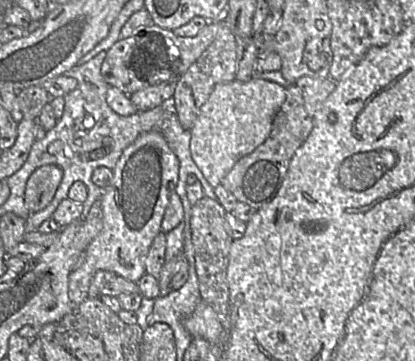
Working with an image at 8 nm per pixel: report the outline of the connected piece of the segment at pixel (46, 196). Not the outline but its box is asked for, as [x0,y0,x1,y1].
[24,164,63,214]

